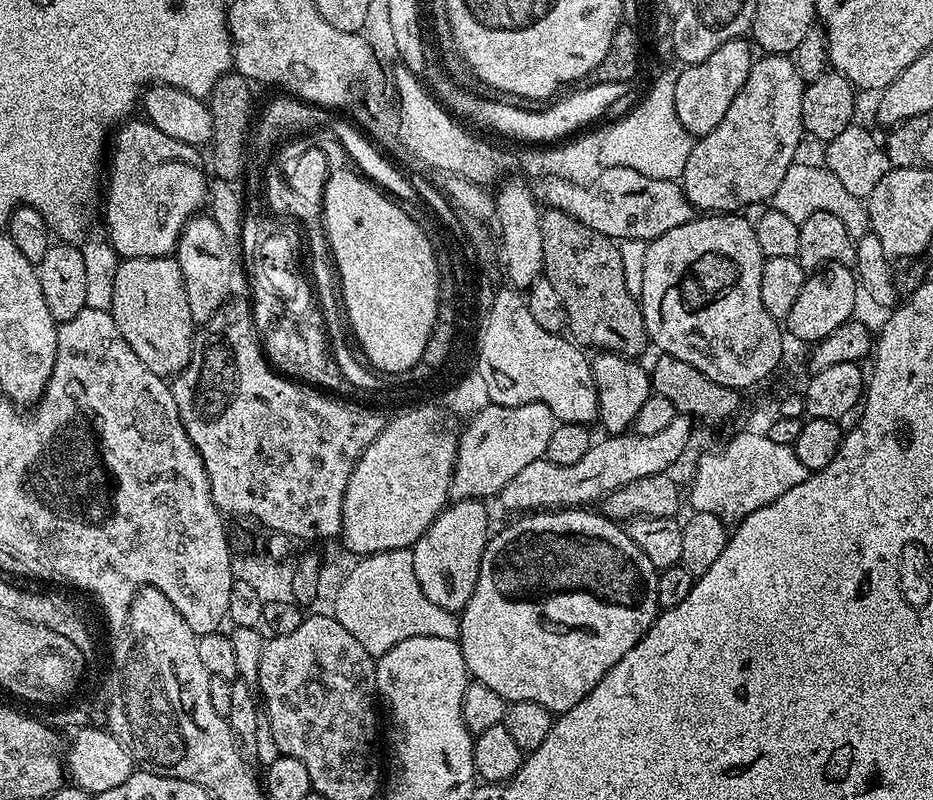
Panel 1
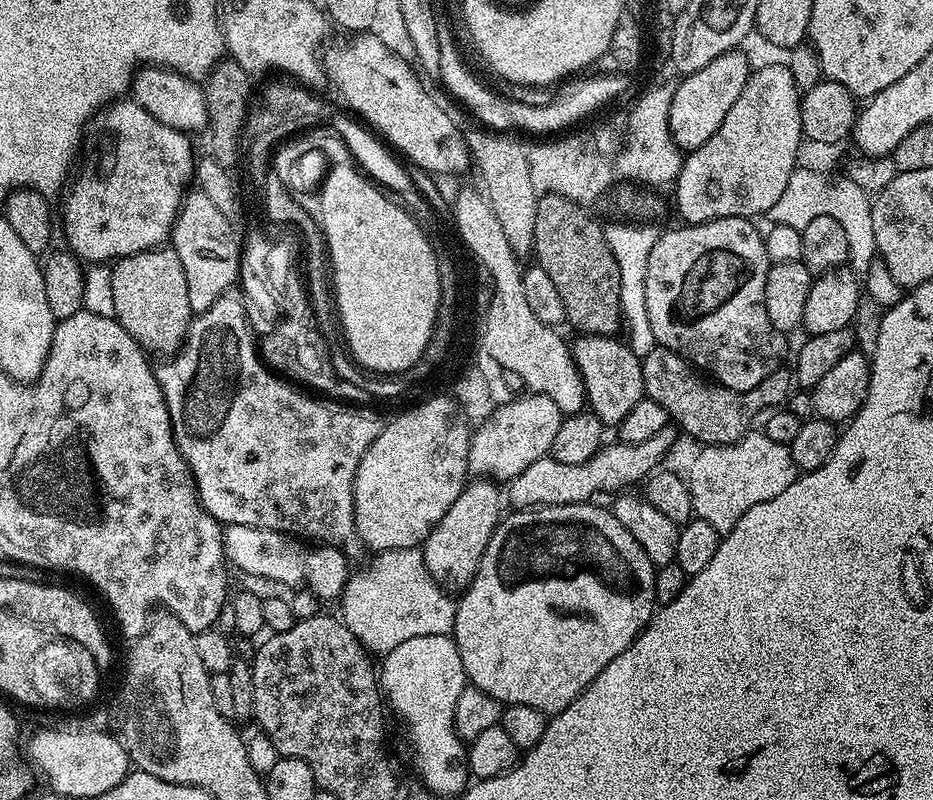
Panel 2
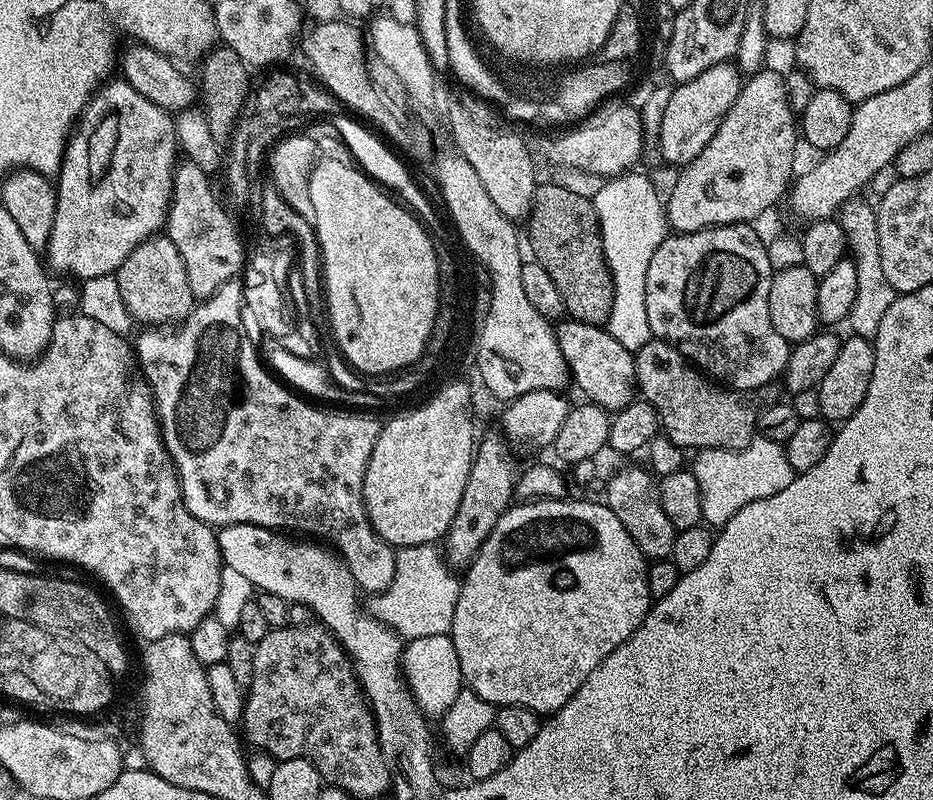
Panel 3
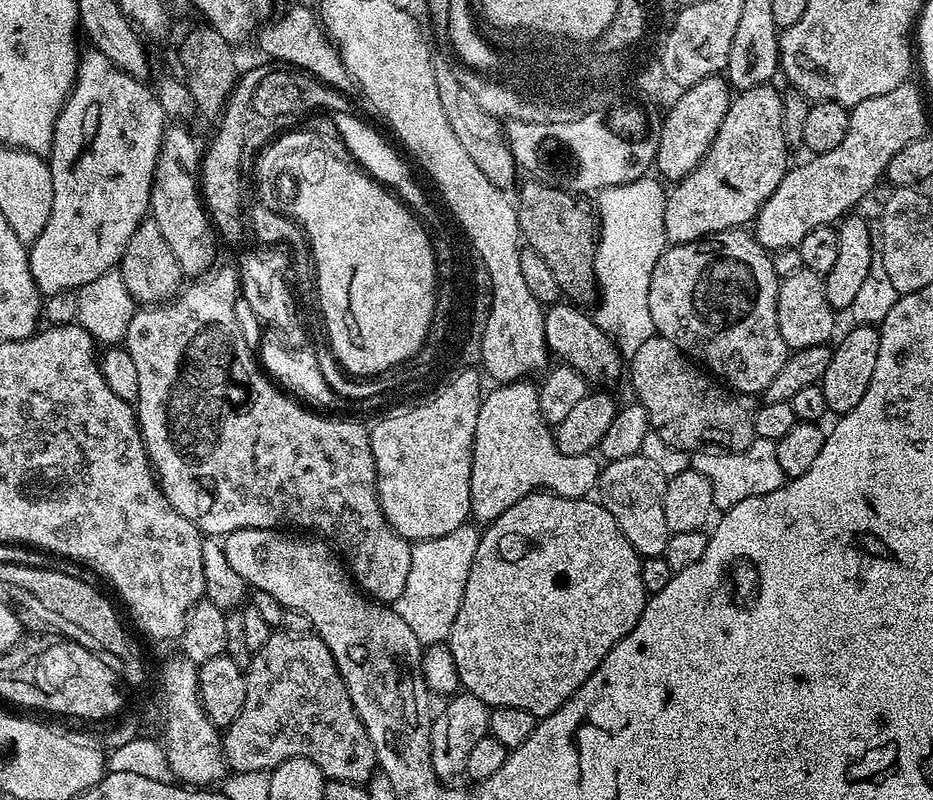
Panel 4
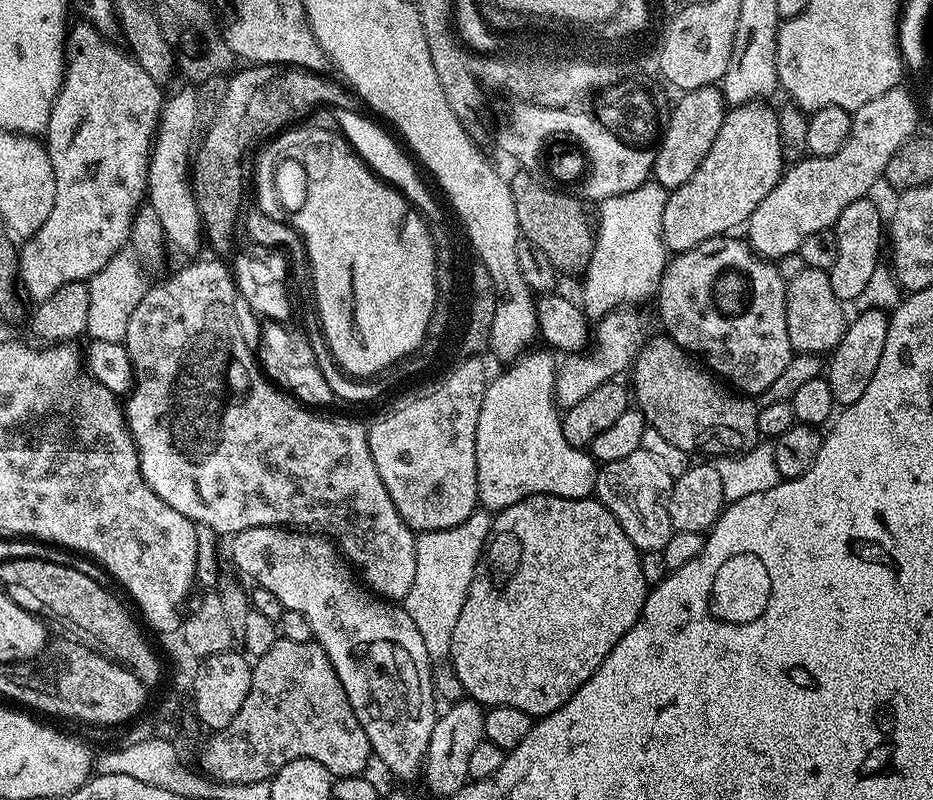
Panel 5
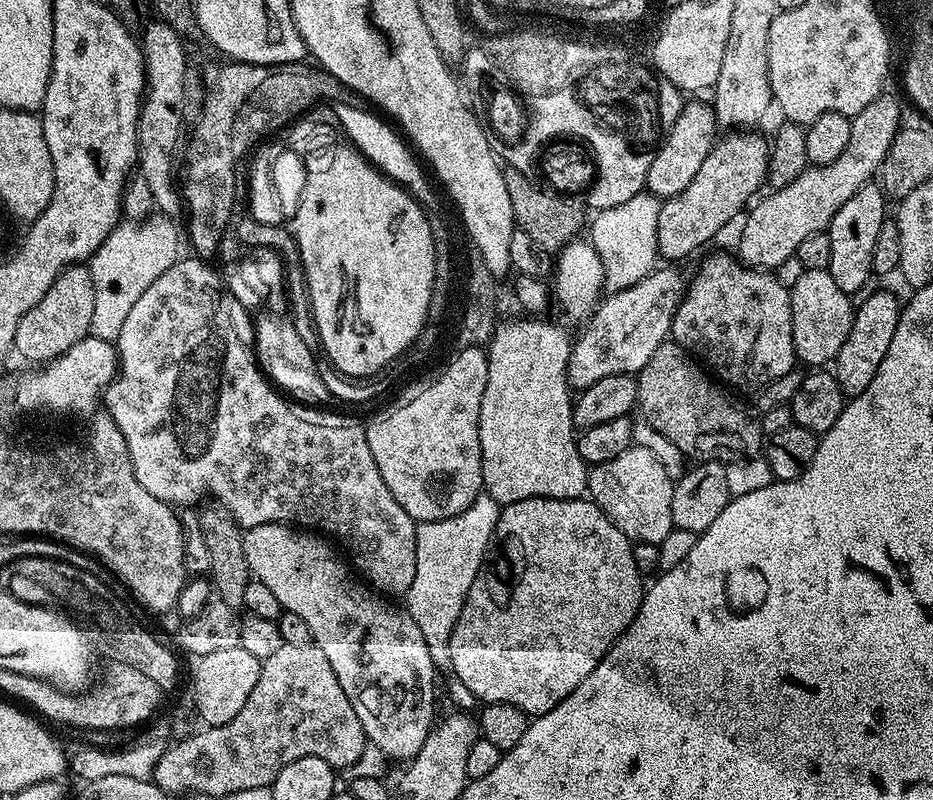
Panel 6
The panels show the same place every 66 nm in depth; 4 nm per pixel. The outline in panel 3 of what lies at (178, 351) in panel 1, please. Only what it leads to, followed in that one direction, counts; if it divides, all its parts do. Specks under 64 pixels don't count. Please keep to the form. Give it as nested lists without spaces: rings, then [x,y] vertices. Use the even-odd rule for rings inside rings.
[[[166,234],[154,235],[130,250],[128,257],[117,266],[114,275],[118,294],[122,296],[126,310],[137,325],[172,326],[183,322],[192,313],[194,297],[190,282],[186,282],[186,262],[182,262],[178,246],[174,246]]]

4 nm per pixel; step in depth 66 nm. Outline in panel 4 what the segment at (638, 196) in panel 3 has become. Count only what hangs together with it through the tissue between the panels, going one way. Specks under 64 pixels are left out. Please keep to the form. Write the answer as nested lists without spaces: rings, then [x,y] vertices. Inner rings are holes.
[[[645,176],[630,183],[603,188],[603,190],[599,191],[596,196],[596,208],[598,211],[598,239],[595,254],[595,276],[600,301],[597,303],[597,306],[599,305],[598,308],[595,311],[593,309],[592,317],[600,329],[607,332],[609,336],[615,339],[617,348],[620,349],[621,355],[626,358],[631,358],[634,352],[642,346],[643,342],[646,342],[647,338],[650,338],[656,334],[653,326],[653,319],[650,317],[650,274],[653,273],[654,265],[658,262],[658,258],[661,257],[664,249],[667,248],[668,243],[665,238],[665,202],[667,200],[667,193],[665,188],[662,188],[663,183],[657,177],[654,178],[652,178],[652,176]]]

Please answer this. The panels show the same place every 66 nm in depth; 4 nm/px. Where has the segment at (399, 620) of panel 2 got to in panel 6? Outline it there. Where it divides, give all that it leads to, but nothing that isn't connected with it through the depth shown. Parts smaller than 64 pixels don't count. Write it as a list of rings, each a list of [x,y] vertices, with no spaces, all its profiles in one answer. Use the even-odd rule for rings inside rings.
[[[482,494],[478,498],[474,498],[474,502],[470,506],[466,506],[466,510],[462,510],[462,514],[454,514],[454,518],[426,520],[416,525],[416,569],[414,570],[414,582],[410,582],[410,590],[406,594],[406,601],[408,600],[406,611],[412,615],[414,622],[418,622],[418,630],[422,630],[422,638],[430,650],[430,658],[436,663],[437,669],[444,670],[449,667],[448,647],[450,646],[450,634],[454,634],[454,626],[458,622],[458,614],[462,614],[462,606],[466,602],[466,594],[470,590],[470,586],[474,586],[474,578],[478,574],[480,567],[485,564],[486,557],[489,555],[490,545],[493,543],[496,535],[496,523],[500,517],[500,509],[501,505],[497,504],[494,498],[490,498],[487,494]]]

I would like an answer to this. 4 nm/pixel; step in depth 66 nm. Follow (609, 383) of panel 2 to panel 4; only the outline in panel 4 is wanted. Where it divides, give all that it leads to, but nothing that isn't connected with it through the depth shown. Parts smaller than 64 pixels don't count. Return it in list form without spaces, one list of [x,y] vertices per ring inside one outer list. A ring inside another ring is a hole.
[[[571,302],[547,305],[542,319],[546,342],[553,353],[561,356],[567,367],[596,386],[608,386],[611,380],[622,376],[622,355],[615,339],[599,328],[587,311]],[[586,312],[586,313],[584,313]],[[596,383],[596,384],[595,384]]]

